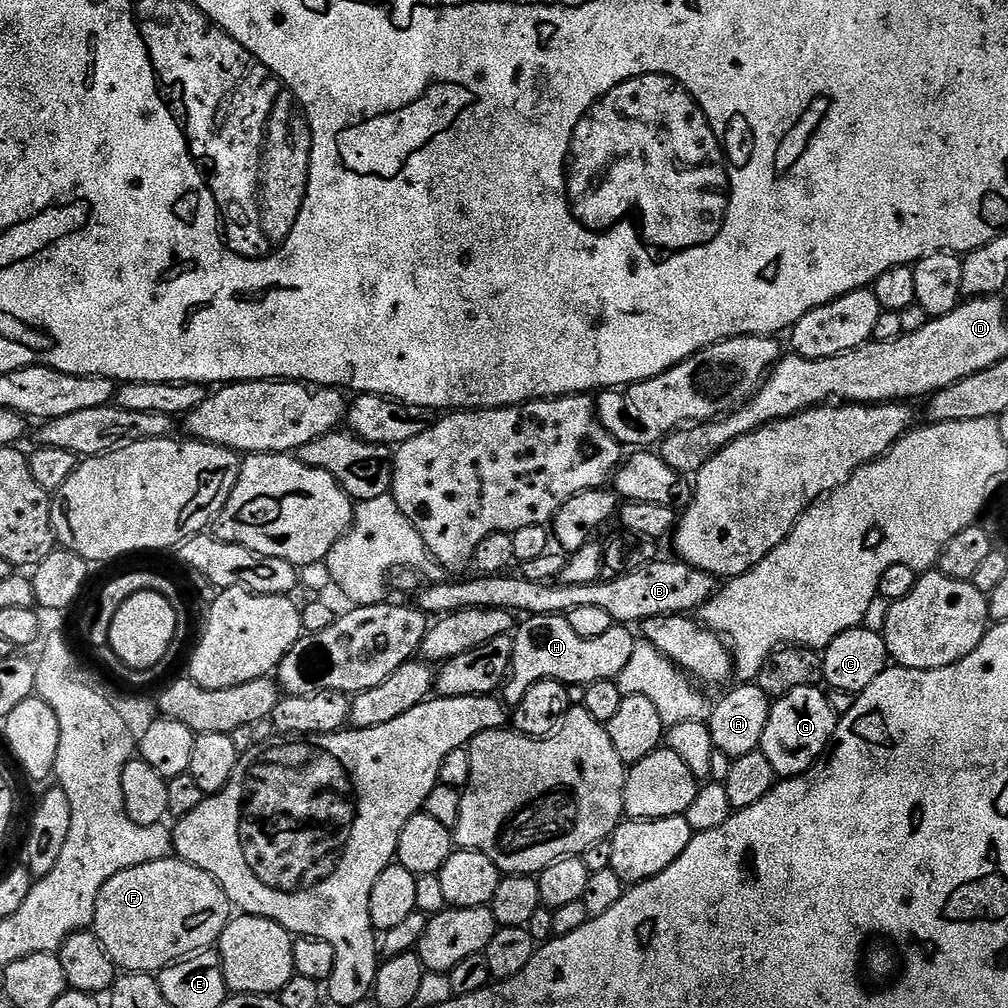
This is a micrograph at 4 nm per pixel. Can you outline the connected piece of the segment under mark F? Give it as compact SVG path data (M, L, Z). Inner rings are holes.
M169 858L114 874L98 894L92 928L117 969L159 974L178 960L211 949L229 919L230 905L218 882L185 860Z

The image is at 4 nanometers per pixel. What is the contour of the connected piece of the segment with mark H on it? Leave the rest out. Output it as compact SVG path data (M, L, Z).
M567 615L528 616L525 624L514 632L512 670L502 689L505 705L517 706L535 684L544 680L559 680L567 686L589 685L603 680L615 680L622 674L630 654L634 654L637 637L628 626L614 626L602 638L582 638L570 626Z

